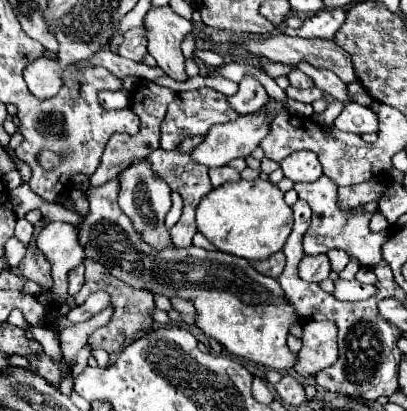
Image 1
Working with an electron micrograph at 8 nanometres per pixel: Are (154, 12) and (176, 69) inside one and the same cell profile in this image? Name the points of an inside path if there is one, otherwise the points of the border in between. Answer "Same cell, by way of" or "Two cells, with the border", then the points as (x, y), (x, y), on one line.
Same cell, by way of (169, 57)

